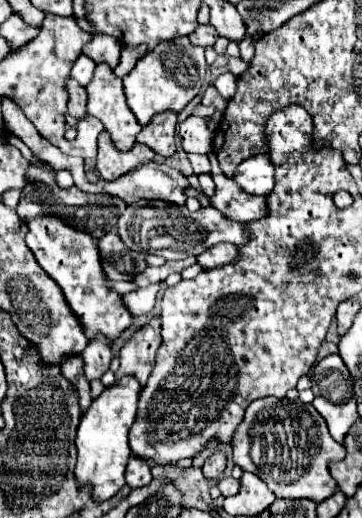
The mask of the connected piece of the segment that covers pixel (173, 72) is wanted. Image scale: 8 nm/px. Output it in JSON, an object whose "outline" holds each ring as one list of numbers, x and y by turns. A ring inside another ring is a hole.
{"outline":[[176,37,170,41,162,41,154,51,142,57,136,67,124,77,124,91,128,99,128,107,140,121,146,125,150,117,162,113,166,109,182,111,200,91,206,73,204,47,192,45,188,37]]}

